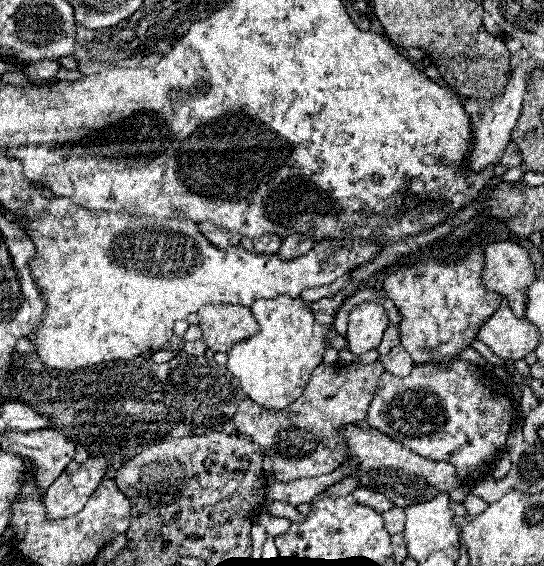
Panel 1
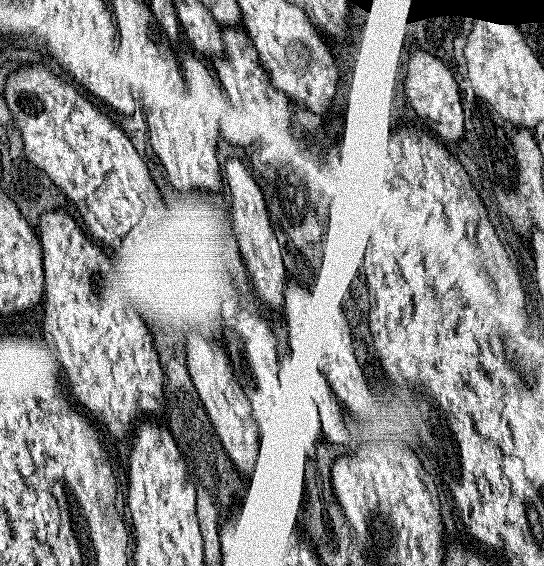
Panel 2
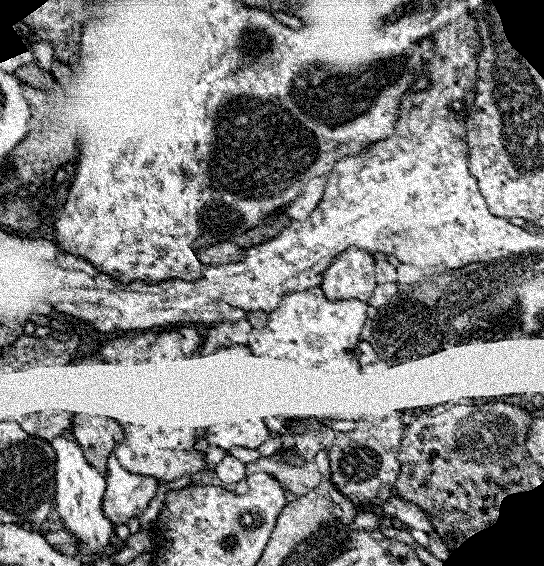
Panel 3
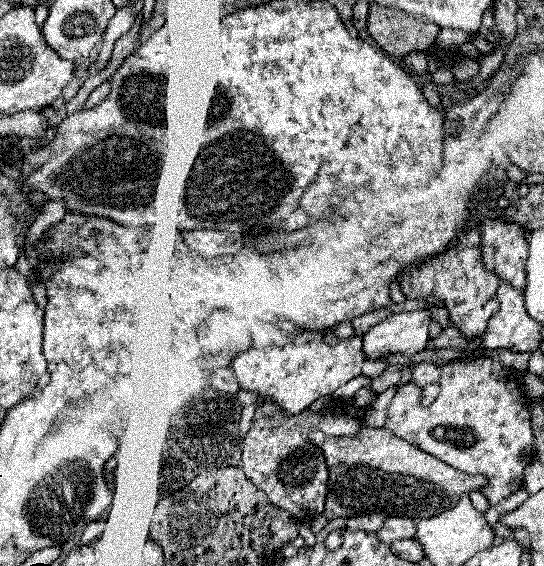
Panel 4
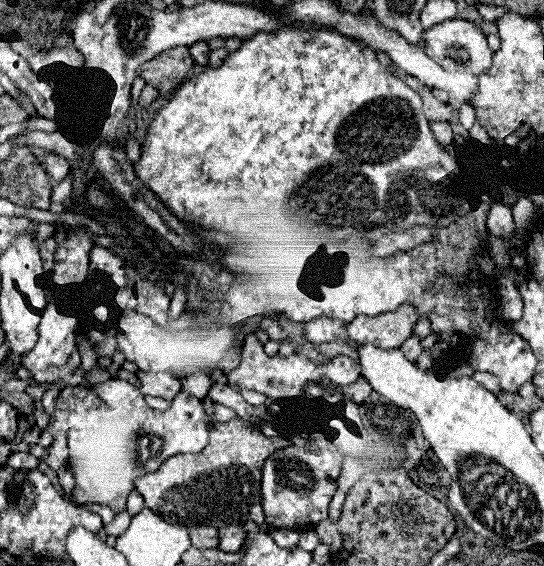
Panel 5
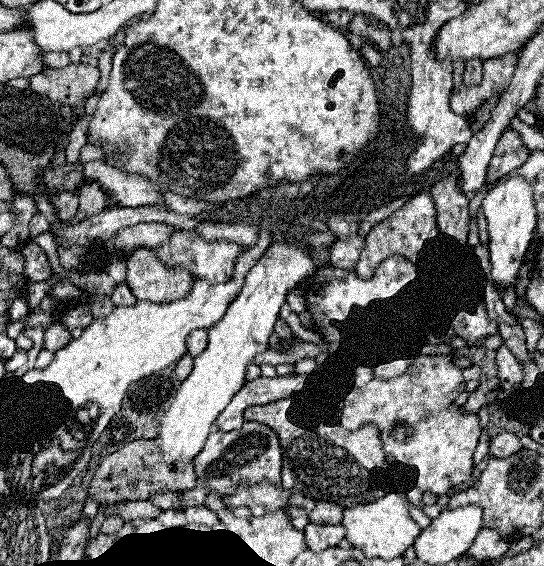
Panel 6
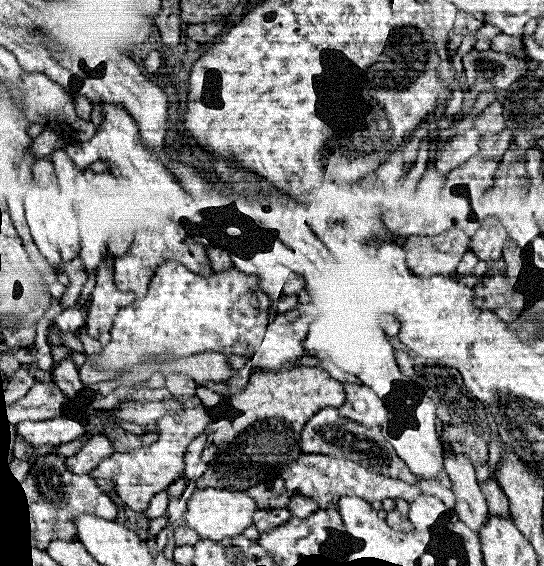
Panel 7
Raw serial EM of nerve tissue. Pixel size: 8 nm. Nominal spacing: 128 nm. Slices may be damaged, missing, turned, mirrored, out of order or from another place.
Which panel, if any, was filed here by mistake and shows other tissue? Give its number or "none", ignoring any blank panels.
2

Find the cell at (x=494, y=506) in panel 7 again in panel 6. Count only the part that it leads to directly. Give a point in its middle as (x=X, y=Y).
(x=72, y=553)

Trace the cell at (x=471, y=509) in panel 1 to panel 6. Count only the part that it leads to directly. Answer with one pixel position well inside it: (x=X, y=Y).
(x=436, y=454)

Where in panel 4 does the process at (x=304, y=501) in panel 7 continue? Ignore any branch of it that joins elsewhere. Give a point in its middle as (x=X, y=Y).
(x=371, y=523)

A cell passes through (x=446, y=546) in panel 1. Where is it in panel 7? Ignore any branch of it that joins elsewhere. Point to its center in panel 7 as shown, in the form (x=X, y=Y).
(x=215, y=515)

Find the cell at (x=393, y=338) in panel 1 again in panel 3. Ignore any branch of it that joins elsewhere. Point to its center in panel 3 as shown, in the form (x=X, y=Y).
(x=249, y=455)

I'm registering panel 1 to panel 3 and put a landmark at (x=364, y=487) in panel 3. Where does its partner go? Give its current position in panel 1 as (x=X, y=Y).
(x=293, y=470)

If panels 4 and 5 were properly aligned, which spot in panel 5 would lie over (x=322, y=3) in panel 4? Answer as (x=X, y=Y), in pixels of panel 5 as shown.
(x=237, y=35)

